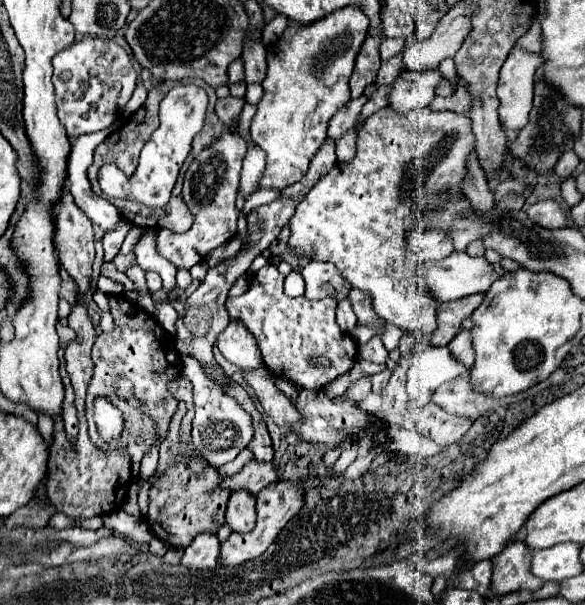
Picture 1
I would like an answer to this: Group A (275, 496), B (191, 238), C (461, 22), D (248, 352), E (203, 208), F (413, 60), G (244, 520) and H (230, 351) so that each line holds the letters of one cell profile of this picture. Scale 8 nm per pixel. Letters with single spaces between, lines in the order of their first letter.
A
B E
C F
D H
G

